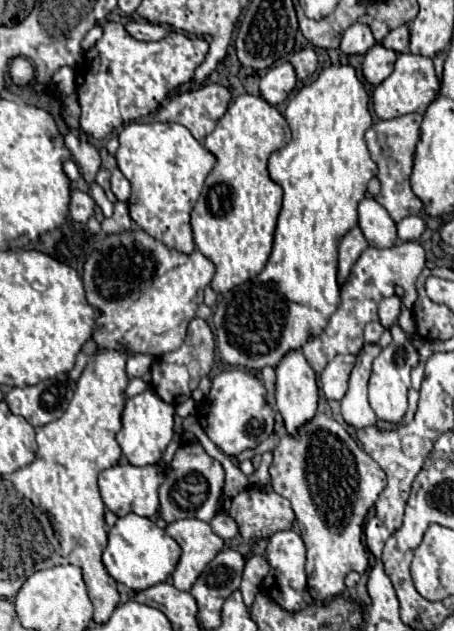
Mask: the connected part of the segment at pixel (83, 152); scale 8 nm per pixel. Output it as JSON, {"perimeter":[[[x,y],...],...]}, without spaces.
{"perimeter":[[[72,132],[64,136],[64,141],[67,144],[67,148],[71,150],[73,160],[77,162],[77,166],[81,170],[83,180],[91,186],[95,182],[95,174],[97,174],[97,170],[101,166],[99,152],[89,142],[81,142],[79,136],[75,136]]]}

